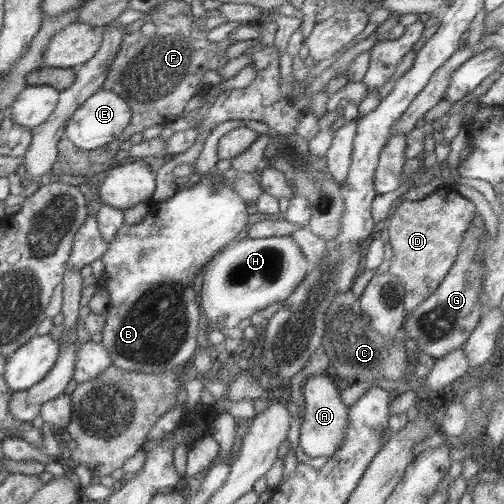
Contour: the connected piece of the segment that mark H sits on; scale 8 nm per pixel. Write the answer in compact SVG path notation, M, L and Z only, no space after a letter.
M241 235L209 258L201 270L203 283L198 306L211 327L225 331L237 326L243 318L250 318L258 310L290 296L310 266L289 235L259 239Z

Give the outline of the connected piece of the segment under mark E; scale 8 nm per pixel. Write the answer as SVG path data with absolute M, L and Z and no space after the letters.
M99 88L71 113L71 117L65 123L64 138L77 149L91 151L118 138L129 124L129 118L131 118L129 105L116 92Z

